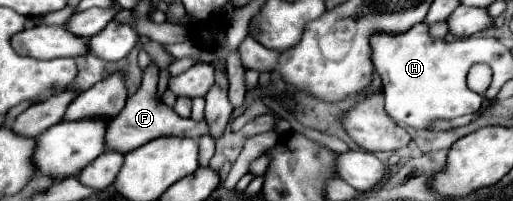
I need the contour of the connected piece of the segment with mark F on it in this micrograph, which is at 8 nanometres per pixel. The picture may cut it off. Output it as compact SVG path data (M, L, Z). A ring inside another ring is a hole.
M149 63L147 69L143 71L143 83L141 83L139 91L133 97L129 97L123 111L107 123L107 133L105 133L107 149L127 153L127 151L133 151L133 149L145 145L147 141L157 139L157 137L167 137L167 135L173 135L173 137L201 137L201 135L209 133L209 127L207 127L205 119L201 119L201 121L195 121L191 117L183 119L157 97L157 73L159 73L159 67L155 63Z

